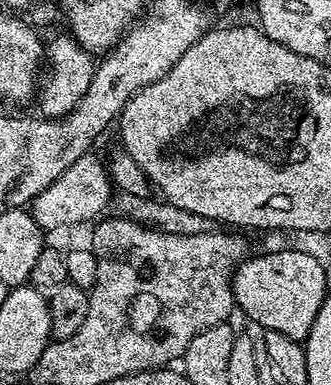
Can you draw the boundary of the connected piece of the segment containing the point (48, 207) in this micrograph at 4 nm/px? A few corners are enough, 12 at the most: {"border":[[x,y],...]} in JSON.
{"border":[[89,151],[30,202],[43,231],[94,222],[110,206]]}

